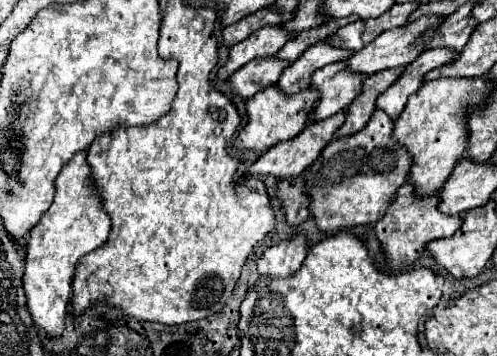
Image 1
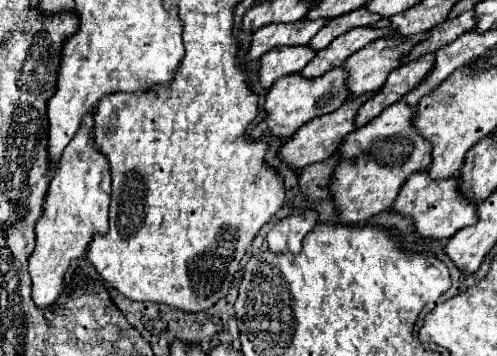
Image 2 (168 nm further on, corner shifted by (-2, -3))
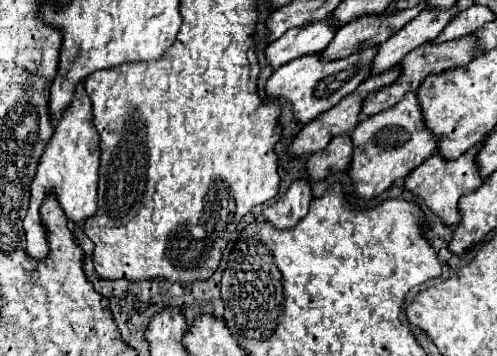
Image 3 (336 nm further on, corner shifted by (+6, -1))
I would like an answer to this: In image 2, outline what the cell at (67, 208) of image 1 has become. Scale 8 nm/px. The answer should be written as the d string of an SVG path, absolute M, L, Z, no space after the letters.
M92 111L84 115L80 129L66 145L48 193L44 197L42 217L36 223L36 249L28 257L28 273L32 279L32 299L38 307L50 307L60 299L66 285L66 273L74 257L86 253L86 245L94 233L108 231L108 205L110 205L110 165L108 159L94 145L94 119Z

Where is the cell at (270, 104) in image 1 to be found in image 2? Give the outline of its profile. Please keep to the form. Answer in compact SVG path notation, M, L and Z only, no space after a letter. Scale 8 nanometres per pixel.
M336 67L316 79L306 79L300 73L282 77L280 81L276 81L276 85L270 87L266 95L264 109L268 111L268 117L252 131L252 139L264 139L266 135L290 139L302 125L306 125L314 117L336 111L348 99L346 79L348 79L348 73L344 73L342 67Z

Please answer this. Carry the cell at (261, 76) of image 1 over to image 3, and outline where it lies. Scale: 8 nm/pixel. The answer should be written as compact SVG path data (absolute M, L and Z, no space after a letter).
M324 19L320 23L310 23L308 27L286 31L284 37L272 41L266 47L264 55L268 65L272 69L278 69L294 59L322 53L332 41L332 37L334 37L334 31L332 27L328 27L328 19Z

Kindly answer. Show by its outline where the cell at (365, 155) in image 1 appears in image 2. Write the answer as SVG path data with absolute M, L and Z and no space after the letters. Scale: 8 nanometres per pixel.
M398 101L384 109L380 117L352 131L338 149L340 163L334 169L330 191L338 207L340 221L360 223L392 207L402 183L416 171L432 163L432 145L414 129L416 107Z

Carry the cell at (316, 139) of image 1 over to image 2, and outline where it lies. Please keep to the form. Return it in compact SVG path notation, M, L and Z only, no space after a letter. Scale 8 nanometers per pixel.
M366 93L364 97L352 97L352 99L348 99L340 109L336 109L334 113L328 113L328 115L322 115L322 117L312 119L308 125L304 125L294 137L290 137L290 139L280 147L278 155L280 155L292 169L304 169L306 165L312 165L312 163L318 163L318 161L328 159L330 155L334 155L334 151L338 149L338 145L342 145L344 137L356 129L356 125L354 125L356 111L358 111L358 107L360 107L364 101L368 101L372 95L374 95L374 93Z

